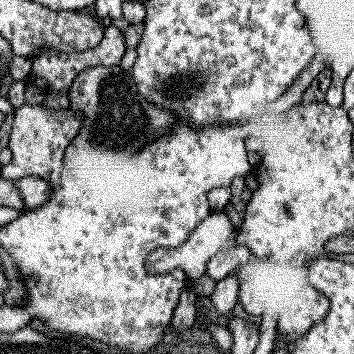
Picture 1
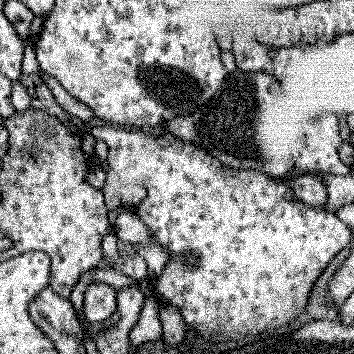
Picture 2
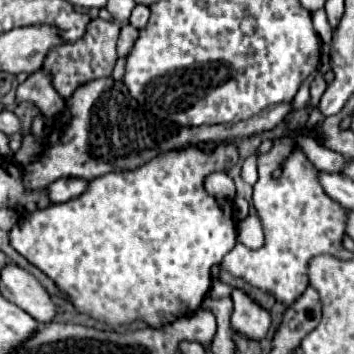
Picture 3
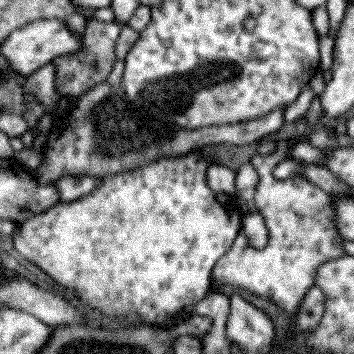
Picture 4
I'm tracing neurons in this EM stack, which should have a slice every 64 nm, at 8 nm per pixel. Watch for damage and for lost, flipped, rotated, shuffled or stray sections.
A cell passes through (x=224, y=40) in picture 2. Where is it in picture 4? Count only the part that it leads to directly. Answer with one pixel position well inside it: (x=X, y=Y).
(x=128, y=37)

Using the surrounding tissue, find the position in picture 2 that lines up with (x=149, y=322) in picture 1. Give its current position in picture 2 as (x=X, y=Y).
(x=204, y=322)

